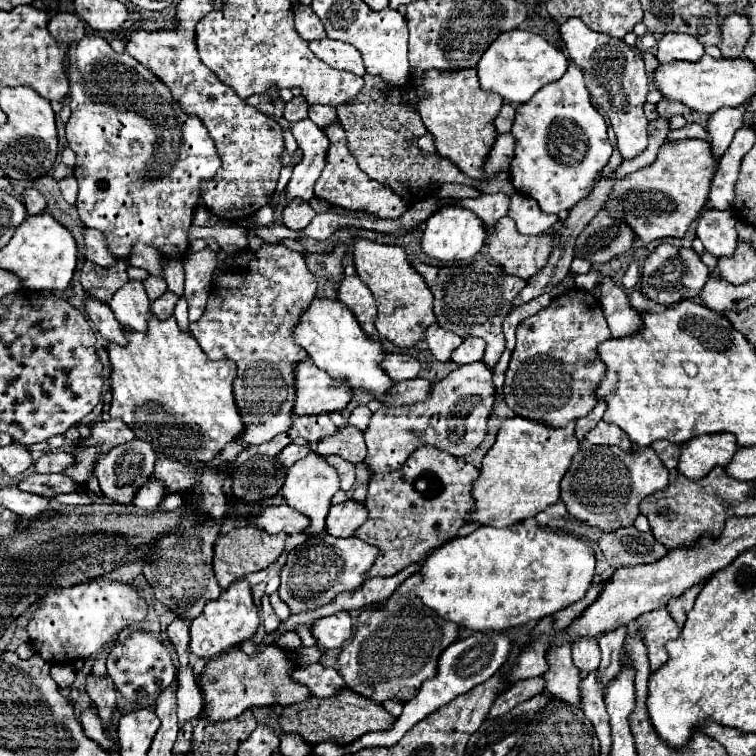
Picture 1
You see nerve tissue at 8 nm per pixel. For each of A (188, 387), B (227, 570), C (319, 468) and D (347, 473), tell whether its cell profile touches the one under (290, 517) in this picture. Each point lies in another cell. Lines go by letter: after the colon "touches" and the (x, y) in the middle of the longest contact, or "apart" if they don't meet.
A: apart
B: touches (266, 530)
C: touches (299, 512)
D: apart

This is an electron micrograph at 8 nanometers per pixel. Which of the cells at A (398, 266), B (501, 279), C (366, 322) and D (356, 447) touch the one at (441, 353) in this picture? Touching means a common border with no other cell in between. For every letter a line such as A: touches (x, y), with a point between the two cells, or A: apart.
A: touches (427, 328)
B: touches (445, 328)
C: apart
D: apart

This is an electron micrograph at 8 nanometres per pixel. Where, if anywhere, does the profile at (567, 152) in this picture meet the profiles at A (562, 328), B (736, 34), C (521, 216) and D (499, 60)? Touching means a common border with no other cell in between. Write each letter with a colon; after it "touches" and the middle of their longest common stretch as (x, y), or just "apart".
A: apart
B: apart
C: touches (537, 202)
D: touches (546, 84)

